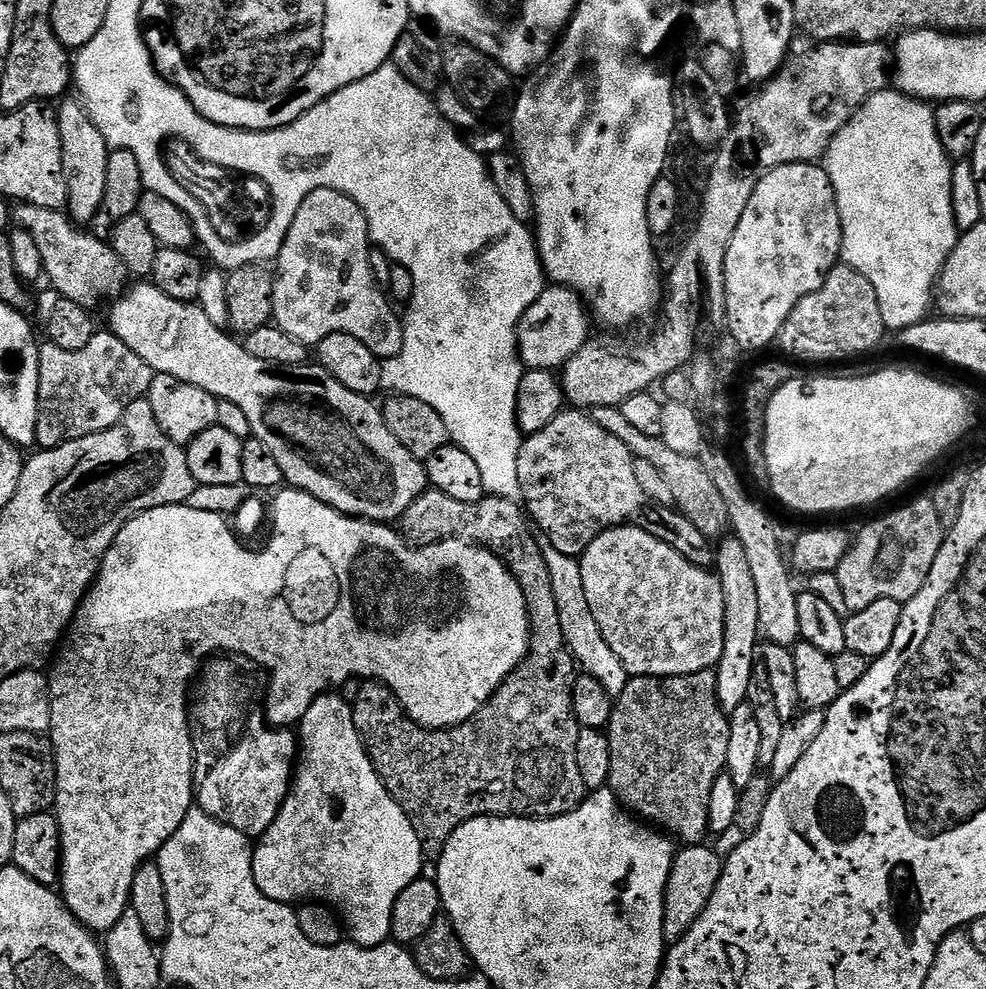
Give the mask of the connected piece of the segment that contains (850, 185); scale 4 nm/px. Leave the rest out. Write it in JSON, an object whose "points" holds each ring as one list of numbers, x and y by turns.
{"points":[[899,90,874,94,853,112,850,122,838,130,830,142,822,167,828,171,838,202,842,222,843,263,849,264,878,294,885,329,899,330,920,324,934,308,934,289,940,271,950,258,958,239,952,205,952,170,936,129,936,114,931,103,905,96]]}

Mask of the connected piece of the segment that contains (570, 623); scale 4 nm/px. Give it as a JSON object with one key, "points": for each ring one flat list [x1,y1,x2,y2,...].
{"points":[[537,535,536,541,542,550,542,558,546,558,546,570,550,570,550,582,554,586,554,598,558,602,560,621,562,622,562,634,572,653,572,659,576,661,579,671,585,676,598,678,602,686,613,698,620,696,622,690,626,690,630,679,626,666,610,650,606,638,602,638,602,630,598,630,598,622,594,622,594,614,590,610,590,602,586,602,586,586,582,586,582,570,577,557,562,554,562,550,554,550,550,546,550,538]]}

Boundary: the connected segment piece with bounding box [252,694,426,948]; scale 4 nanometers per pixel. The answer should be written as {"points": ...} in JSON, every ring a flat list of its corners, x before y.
{"points":[[340,694,319,696,310,706,310,710,306,710,306,714,300,719,298,725,298,756,299,760,294,769,288,796,284,800,284,805,278,810,278,818,274,818,268,831,259,837,252,853,254,878,258,882,262,894,266,894,266,898,277,900,283,904,295,905,296,900,304,900,300,902,327,902,333,909,338,910,351,943,359,944,361,948,373,948,383,944,392,934,392,915,394,914,394,902,398,902,398,894,402,894,402,890,406,890,406,886,410,886,410,882,419,880,422,876,426,857,418,842,418,834,414,834,414,826,410,826,410,818,406,818,402,806,398,806,398,802,389,794,382,778,376,773,372,759,364,748,364,740,354,726,352,705,347,699,344,701]]}

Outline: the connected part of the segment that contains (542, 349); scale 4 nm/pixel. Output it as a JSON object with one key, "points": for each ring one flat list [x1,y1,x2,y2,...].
{"points":[[563,286,545,287,538,302,534,302,534,306,522,314,522,322,516,328,516,350,521,364,525,369,537,368,543,372,563,369,564,364,570,362,570,358,574,358,574,354,578,354,578,350,582,350,582,346,589,340,588,320,590,321,589,309,577,292]]}

